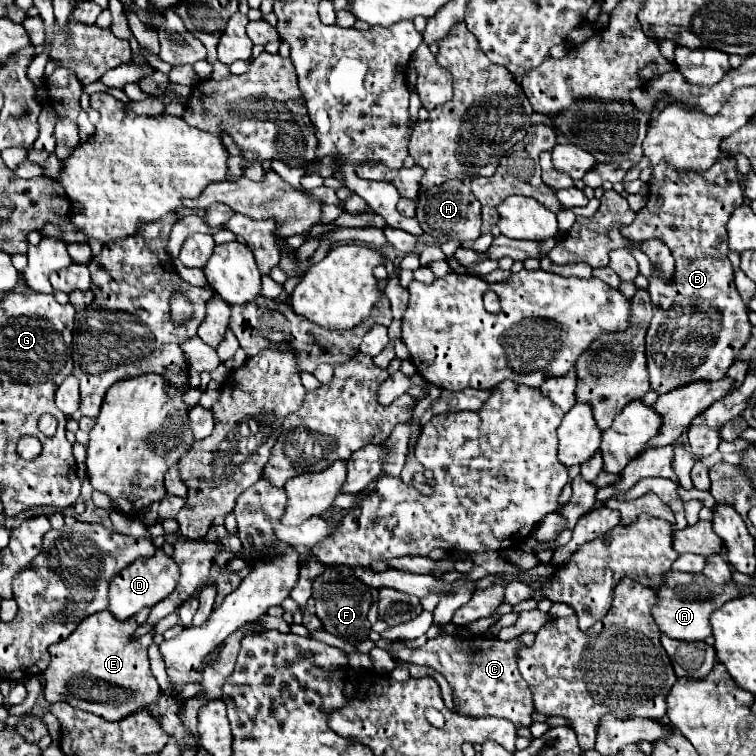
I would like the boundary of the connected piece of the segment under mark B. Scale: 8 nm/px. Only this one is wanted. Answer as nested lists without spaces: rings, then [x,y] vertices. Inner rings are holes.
[[[729,156],[717,158],[717,162],[703,172],[697,170],[673,170],[671,164],[659,162],[653,166],[653,174],[649,180],[649,200],[637,212],[633,224],[623,226],[621,234],[641,244],[645,240],[657,238],[671,250],[675,258],[675,276],[671,282],[665,282],[659,272],[653,268],[649,276],[649,294],[653,300],[653,320],[647,330],[647,356],[649,356],[649,378],[651,388],[659,394],[665,394],[677,386],[689,384],[693,380],[719,380],[727,374],[731,364],[735,362],[741,348],[751,338],[751,322],[749,308],[741,300],[735,282],[733,268],[729,264],[729,244],[727,244],[727,222],[729,216],[745,202],[743,186],[739,180],[739,172],[735,160]]]

